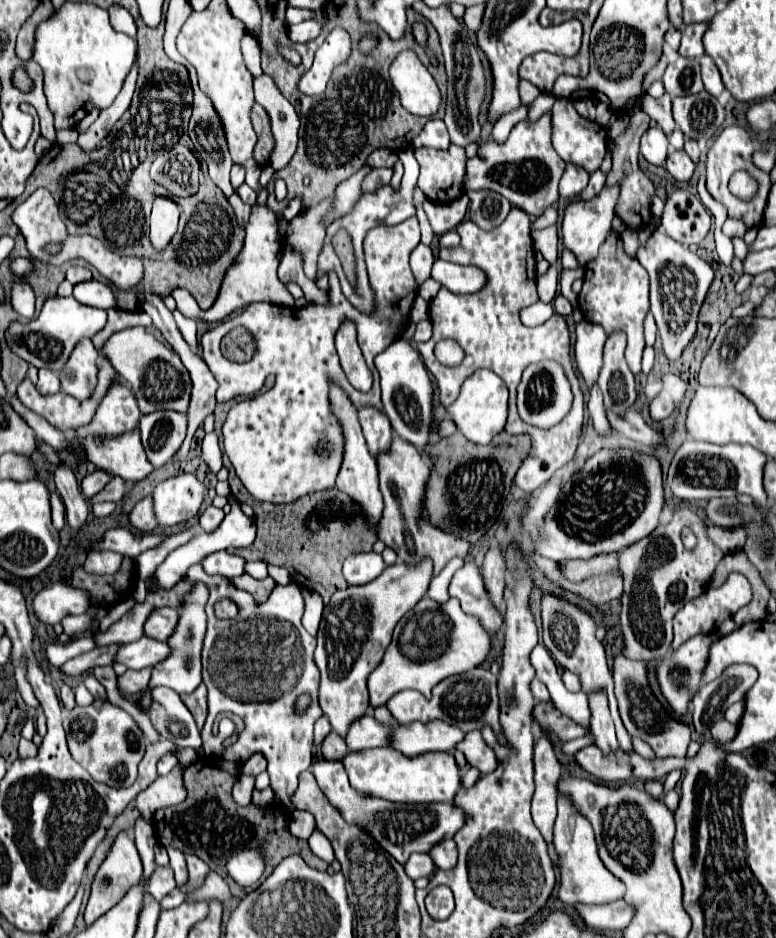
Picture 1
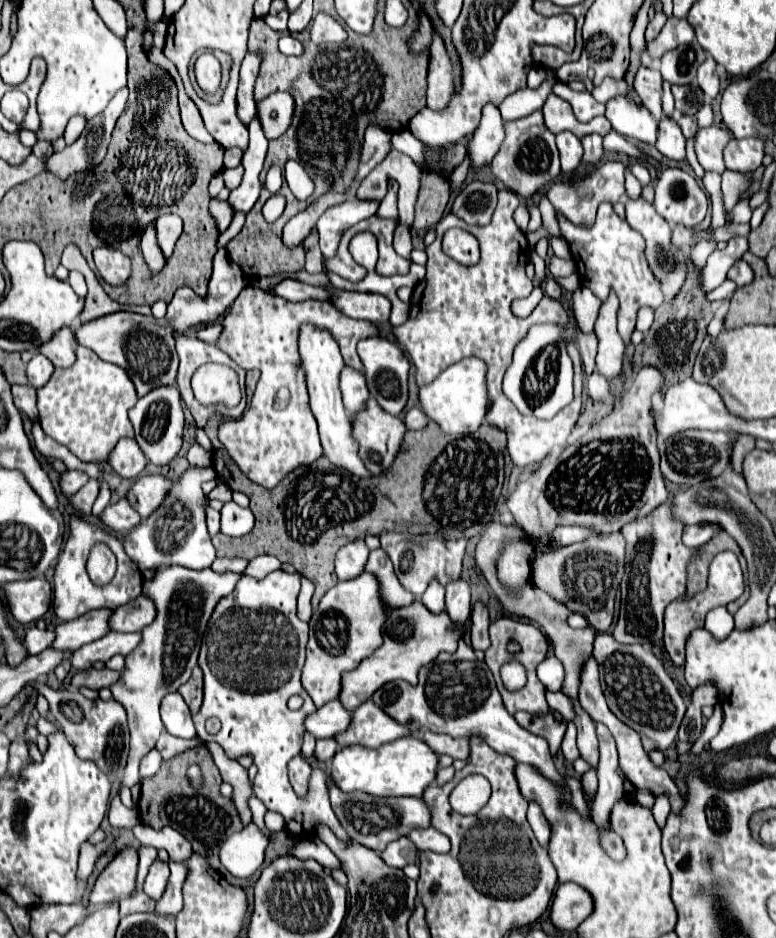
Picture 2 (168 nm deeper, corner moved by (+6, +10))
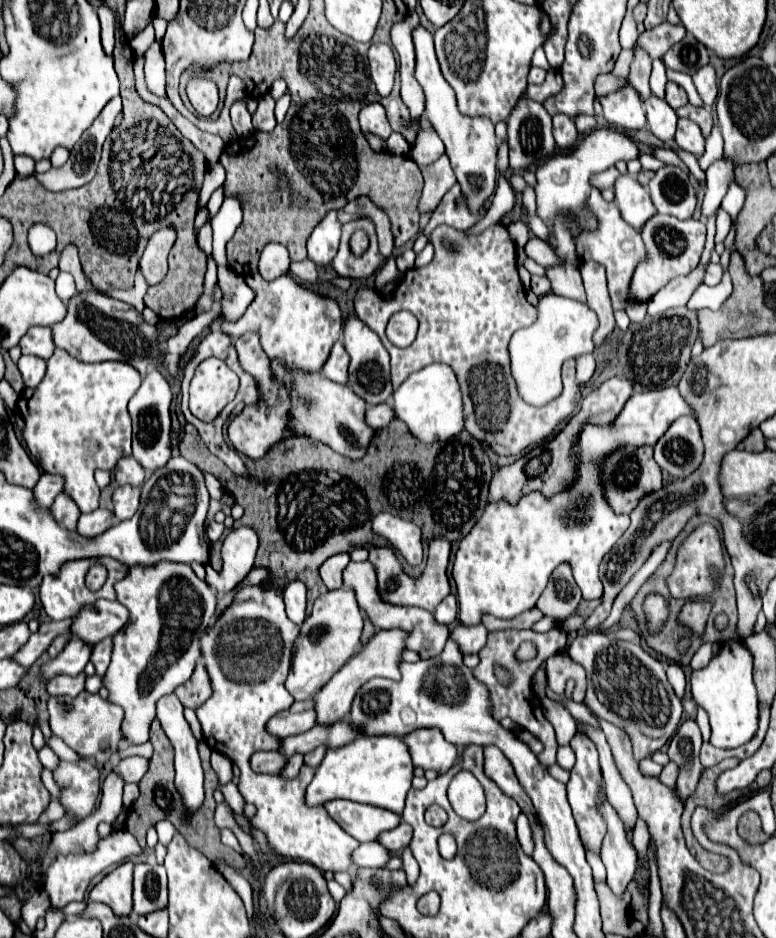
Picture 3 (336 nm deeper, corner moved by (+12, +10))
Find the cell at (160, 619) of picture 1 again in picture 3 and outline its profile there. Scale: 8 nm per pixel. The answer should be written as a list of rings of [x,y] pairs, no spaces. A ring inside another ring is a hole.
[[[96,600],[94,604],[88,604],[88,608],[80,608],[78,616],[72,620],[70,638],[84,640],[86,644],[96,644],[104,638],[114,636],[118,630],[122,630],[128,622],[128,610],[108,600]]]

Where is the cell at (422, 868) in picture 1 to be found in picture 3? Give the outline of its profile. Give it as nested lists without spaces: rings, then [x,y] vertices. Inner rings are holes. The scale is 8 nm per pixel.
[[[368,842],[368,844],[360,844],[356,848],[356,852],[352,852],[352,866],[354,868],[366,868],[366,866],[374,866],[380,868],[390,860],[390,854],[384,846],[380,846],[378,842]]]

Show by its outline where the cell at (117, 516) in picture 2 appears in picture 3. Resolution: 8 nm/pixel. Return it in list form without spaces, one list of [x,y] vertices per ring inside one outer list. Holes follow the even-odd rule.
[[[98,508],[98,510],[90,512],[90,514],[82,514],[82,516],[80,516],[78,526],[76,526],[76,532],[82,534],[82,536],[92,538],[92,536],[98,536],[98,534],[106,532],[112,524],[114,524],[112,512]]]

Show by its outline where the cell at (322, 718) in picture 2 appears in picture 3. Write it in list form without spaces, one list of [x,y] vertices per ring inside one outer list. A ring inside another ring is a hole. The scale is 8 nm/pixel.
[[[304,700],[304,702],[294,702],[292,708],[272,716],[272,720],[268,720],[268,732],[276,734],[278,738],[286,738],[306,732],[314,724],[316,724],[314,704],[312,700]]]

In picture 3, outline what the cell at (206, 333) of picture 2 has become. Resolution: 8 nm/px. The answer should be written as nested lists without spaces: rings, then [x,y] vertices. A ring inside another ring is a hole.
[[[256,272],[246,276],[246,282],[256,292],[256,300],[252,300],[240,320],[222,324],[222,332],[238,338],[252,330],[260,336],[260,344],[270,358],[280,358],[290,368],[320,370],[332,344],[342,334],[342,310],[338,302],[302,286],[290,274],[282,274],[276,280],[264,280]]]

